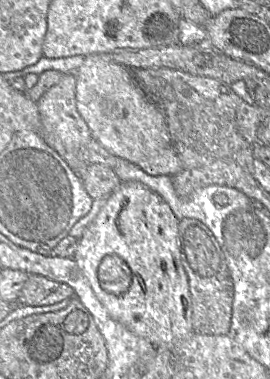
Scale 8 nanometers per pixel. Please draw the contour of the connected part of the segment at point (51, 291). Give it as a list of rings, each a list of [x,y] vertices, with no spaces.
[[[30,274],[19,292],[17,304],[48,306],[72,297],[74,291],[69,285],[50,280],[42,275]]]

